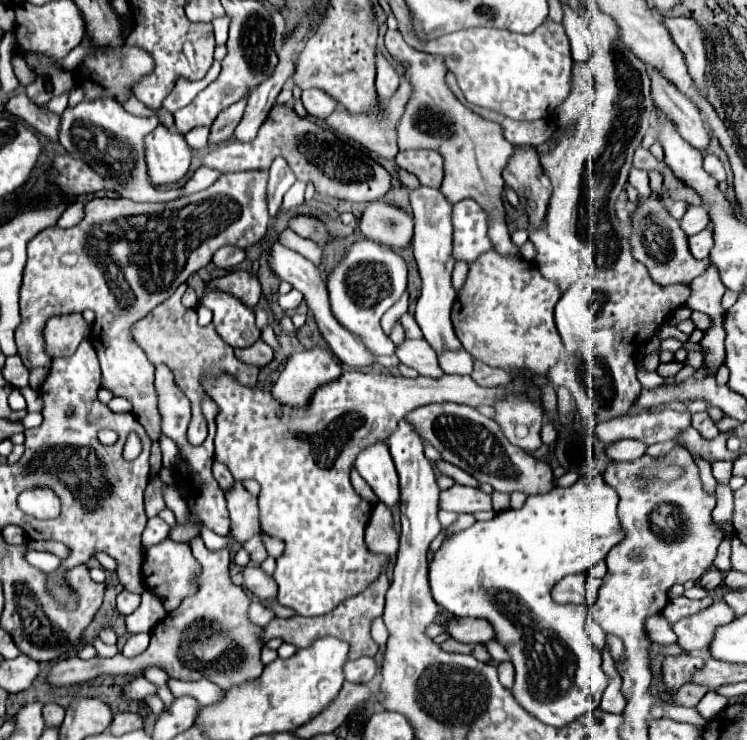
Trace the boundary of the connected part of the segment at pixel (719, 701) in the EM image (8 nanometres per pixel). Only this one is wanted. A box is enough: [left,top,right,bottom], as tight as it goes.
[696,692,729,720]

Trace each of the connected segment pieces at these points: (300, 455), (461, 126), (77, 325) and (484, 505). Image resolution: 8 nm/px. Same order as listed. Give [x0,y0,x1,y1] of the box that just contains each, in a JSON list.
[[205,372,503,616],[385,30,521,258],[43,312,89,358],[441,484,493,514]]

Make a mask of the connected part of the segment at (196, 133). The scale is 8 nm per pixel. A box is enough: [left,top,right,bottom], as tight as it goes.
[185,126,209,150]

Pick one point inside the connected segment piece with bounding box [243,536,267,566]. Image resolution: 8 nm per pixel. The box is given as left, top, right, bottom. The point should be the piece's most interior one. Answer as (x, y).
(257, 553)

